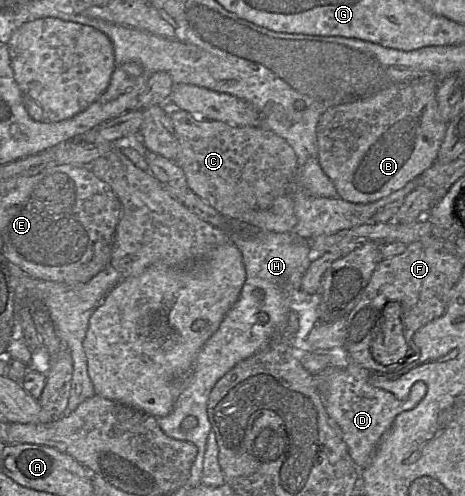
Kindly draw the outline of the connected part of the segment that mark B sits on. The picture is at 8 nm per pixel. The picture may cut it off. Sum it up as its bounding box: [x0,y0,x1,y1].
[317,79,448,204]

